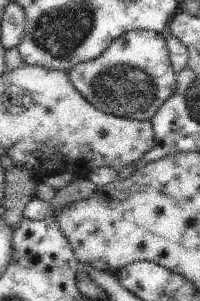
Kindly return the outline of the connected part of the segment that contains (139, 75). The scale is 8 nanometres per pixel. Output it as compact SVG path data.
M143 29L123 33L100 57L78 64L68 75L74 87L96 109L140 121L151 120L162 104L174 95L177 84L165 38L162 34Z

